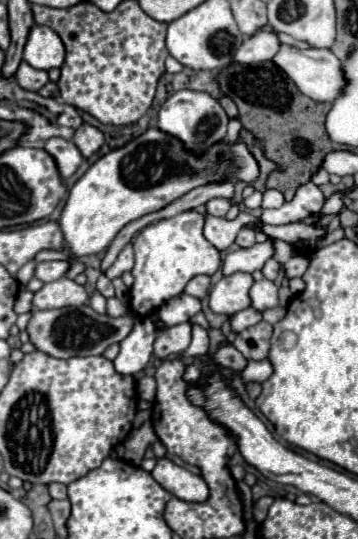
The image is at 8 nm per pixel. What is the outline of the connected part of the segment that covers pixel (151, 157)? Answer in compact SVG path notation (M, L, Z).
M151 127L137 139L99 157L87 173L71 187L59 225L73 255L95 255L109 247L113 237L131 221L161 211L187 191L223 181L243 181L253 185L259 179L259 163L239 137L235 143L221 139L205 153L197 155L177 137Z

